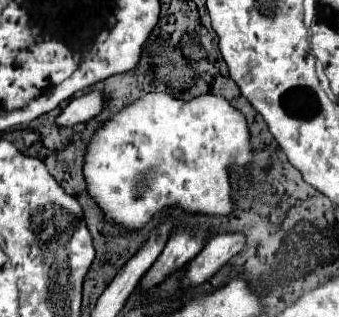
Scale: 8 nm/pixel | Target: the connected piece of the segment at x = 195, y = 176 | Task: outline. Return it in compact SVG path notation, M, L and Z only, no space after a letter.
M150 92L118 112L110 122L94 134L88 144L84 178L88 182L90 196L106 212L108 220L124 224L124 228L142 228L156 212L166 206L180 206L190 212L220 214L226 216L234 210L234 200L230 194L228 168L248 166L252 162L252 148L246 118L230 106L228 100L204 94L190 102L178 100L170 94Z

